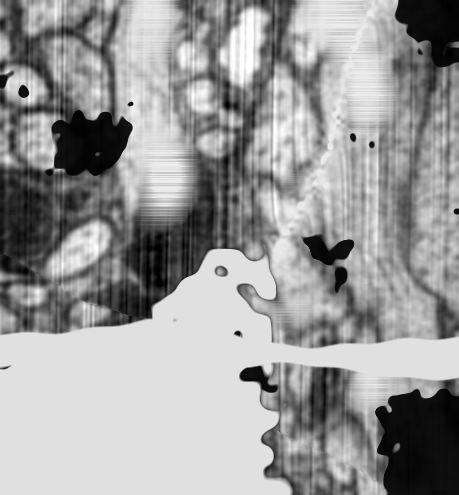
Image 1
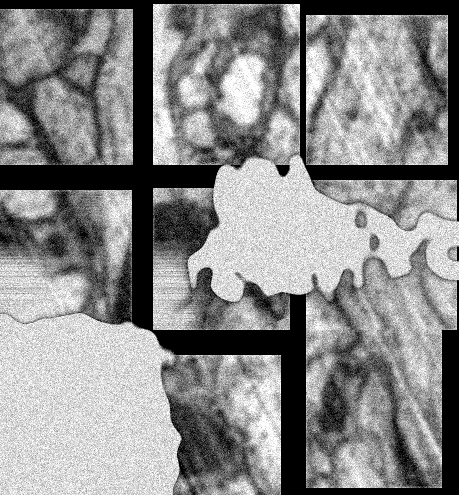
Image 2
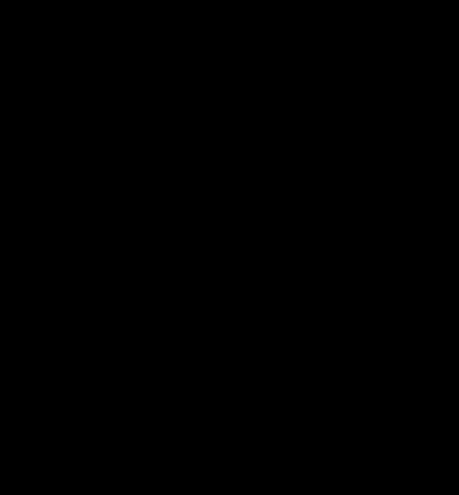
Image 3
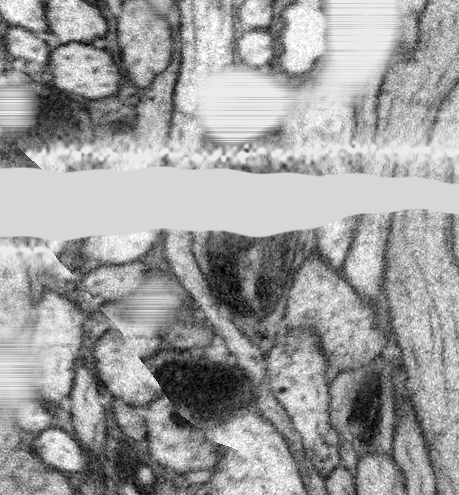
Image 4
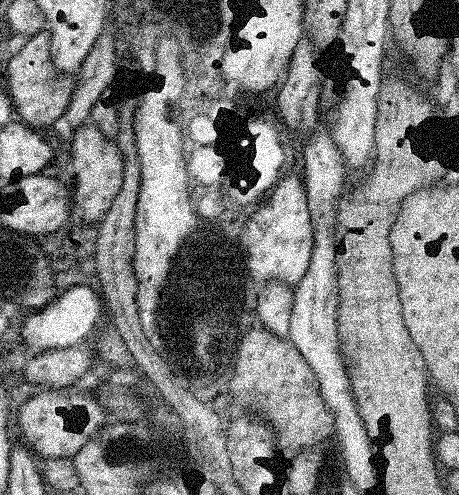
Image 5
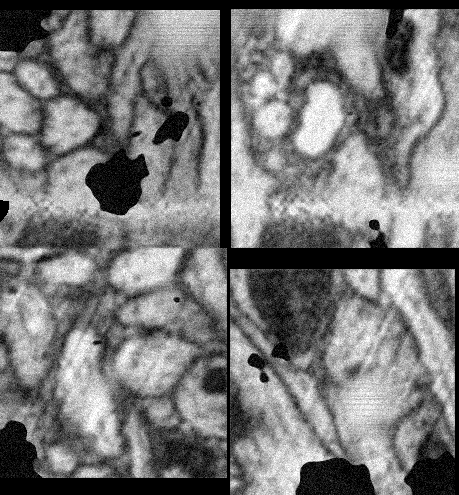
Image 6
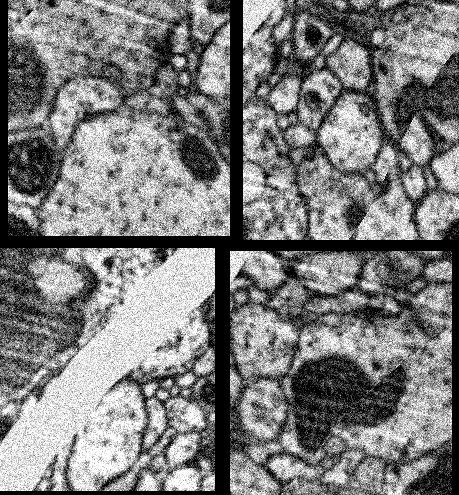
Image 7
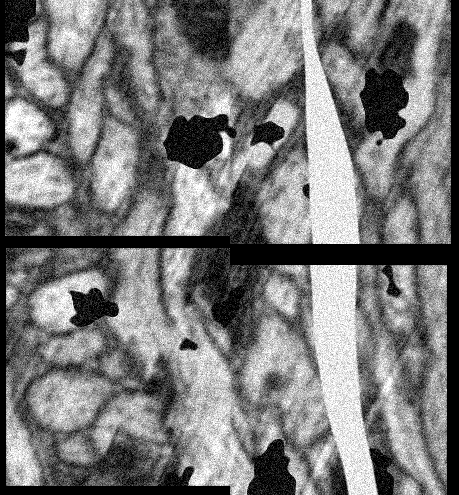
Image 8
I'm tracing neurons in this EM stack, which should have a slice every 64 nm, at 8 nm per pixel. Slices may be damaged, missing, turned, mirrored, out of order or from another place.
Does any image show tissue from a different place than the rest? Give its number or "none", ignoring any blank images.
7

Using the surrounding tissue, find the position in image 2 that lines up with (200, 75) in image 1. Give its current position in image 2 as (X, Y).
(201, 104)

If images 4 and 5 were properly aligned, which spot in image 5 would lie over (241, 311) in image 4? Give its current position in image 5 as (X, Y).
(193, 373)

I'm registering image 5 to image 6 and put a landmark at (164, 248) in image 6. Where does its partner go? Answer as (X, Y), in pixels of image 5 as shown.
(72, 313)

